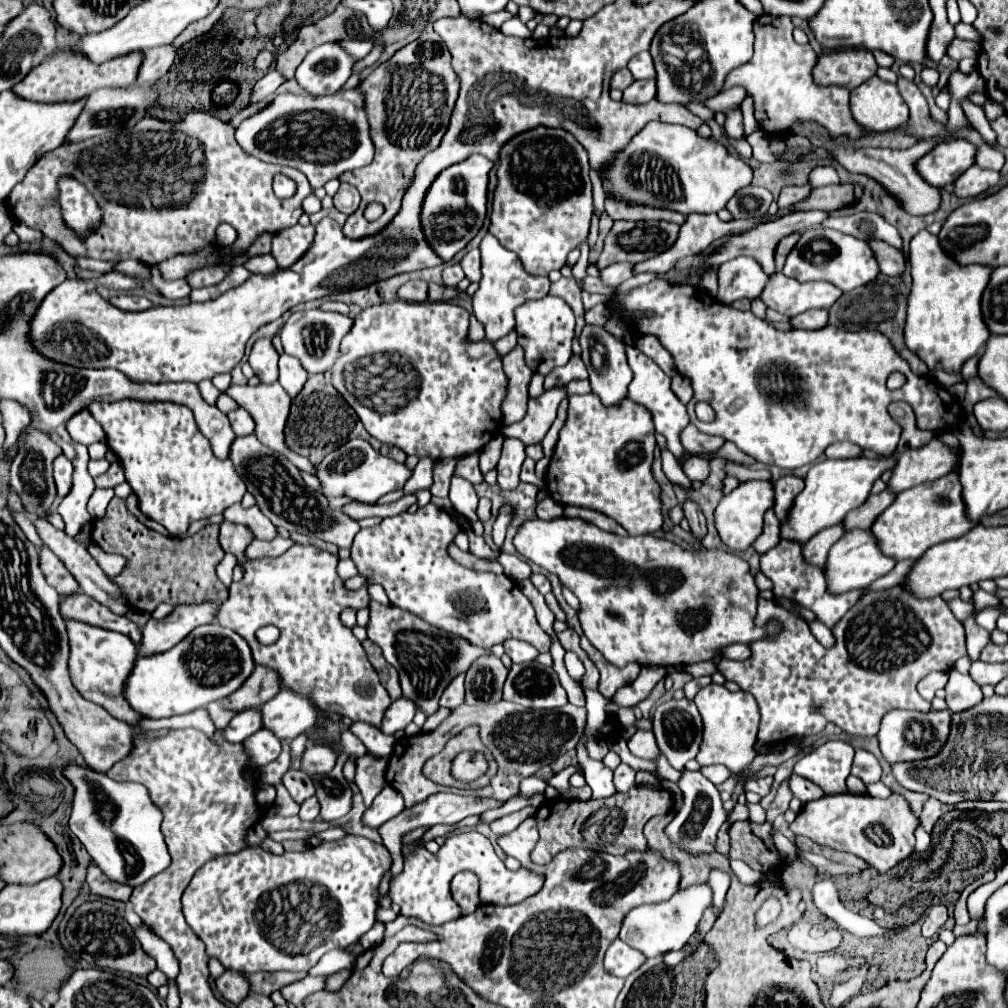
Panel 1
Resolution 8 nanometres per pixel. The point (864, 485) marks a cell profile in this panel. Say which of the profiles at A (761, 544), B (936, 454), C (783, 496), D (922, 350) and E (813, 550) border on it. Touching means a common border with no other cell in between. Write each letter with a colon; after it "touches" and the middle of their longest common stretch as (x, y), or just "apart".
A: touches (779, 530)
B: touches (895, 462)
C: touches (793, 501)
D: apart
E: touches (821, 530)

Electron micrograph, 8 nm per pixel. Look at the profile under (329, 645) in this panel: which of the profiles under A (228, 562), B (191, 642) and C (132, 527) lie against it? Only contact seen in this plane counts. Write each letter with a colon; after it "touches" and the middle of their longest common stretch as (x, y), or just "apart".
A: touches (234, 555)
B: touches (240, 636)
C: touches (218, 540)

